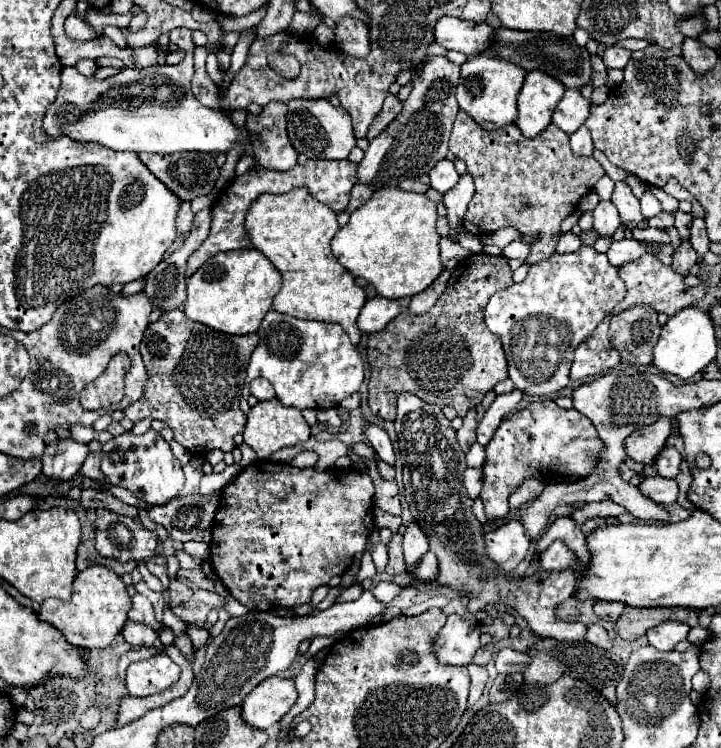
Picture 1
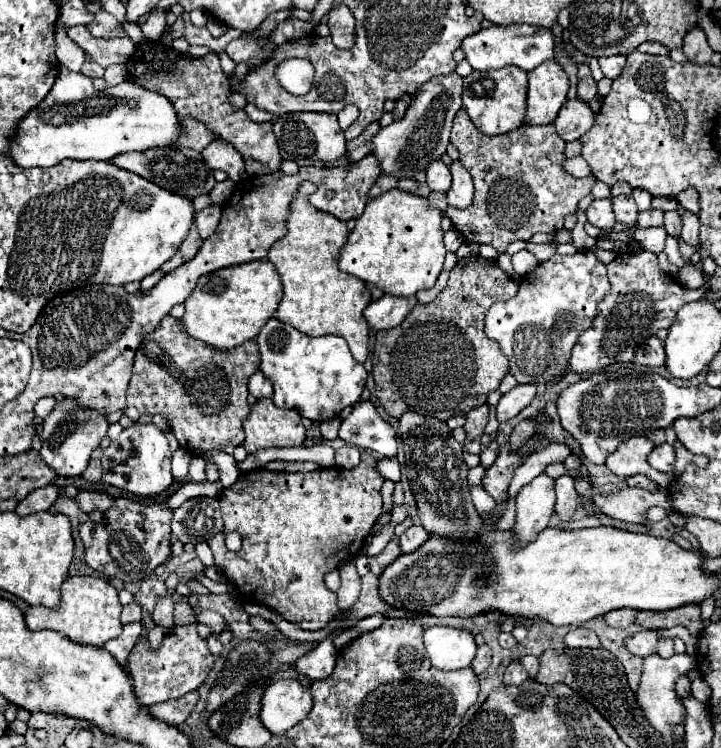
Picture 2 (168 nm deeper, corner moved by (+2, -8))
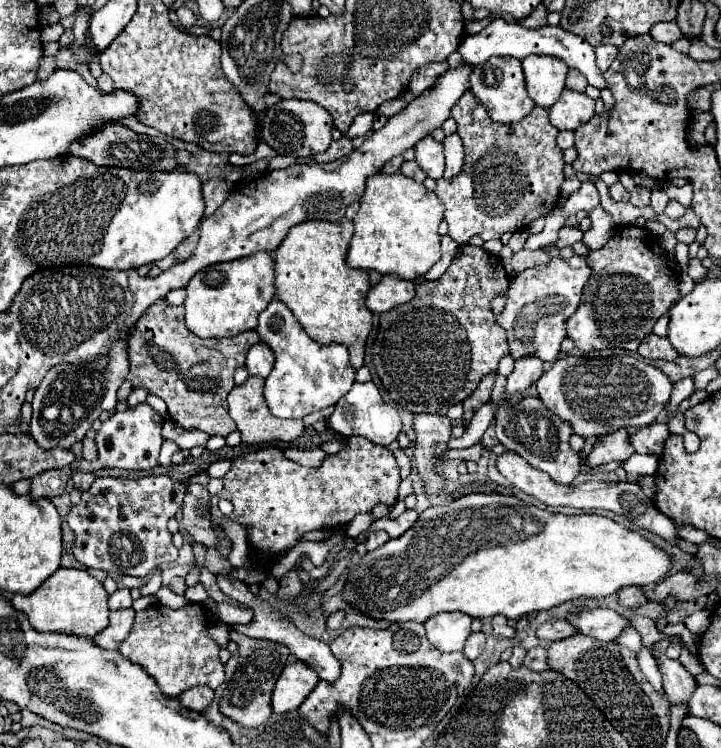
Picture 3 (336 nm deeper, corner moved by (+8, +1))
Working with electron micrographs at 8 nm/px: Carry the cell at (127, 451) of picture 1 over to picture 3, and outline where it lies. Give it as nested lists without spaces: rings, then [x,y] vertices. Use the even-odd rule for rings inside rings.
[[[148,403],[128,407],[122,413],[114,413],[108,421],[102,423],[96,435],[98,459],[104,463],[104,467],[150,471],[152,467],[158,465],[158,453],[162,445],[162,435],[160,435],[162,423],[164,419]]]

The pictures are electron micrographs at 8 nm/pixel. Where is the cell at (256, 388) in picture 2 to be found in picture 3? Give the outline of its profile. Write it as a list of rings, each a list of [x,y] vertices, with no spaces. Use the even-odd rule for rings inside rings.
[[[256,343],[246,357],[246,367],[250,371],[250,375],[258,375],[262,379],[266,379],[274,367],[274,351],[266,345],[266,343]]]

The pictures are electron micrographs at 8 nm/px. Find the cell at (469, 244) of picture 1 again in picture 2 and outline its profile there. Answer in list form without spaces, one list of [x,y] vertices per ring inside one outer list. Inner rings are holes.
[[[398,188],[384,192],[384,196],[370,200],[366,204],[364,214],[356,220],[354,230],[348,234],[346,244],[340,248],[338,266],[342,272],[352,274],[352,276],[364,280],[366,284],[374,284],[384,294],[392,294],[392,296],[408,298],[420,290],[432,288],[432,284],[436,282],[436,278],[442,270],[446,256],[446,246],[442,240],[444,232],[440,228],[440,220],[442,220],[442,212],[434,210],[426,198],[408,194],[408,192],[398,190]]]

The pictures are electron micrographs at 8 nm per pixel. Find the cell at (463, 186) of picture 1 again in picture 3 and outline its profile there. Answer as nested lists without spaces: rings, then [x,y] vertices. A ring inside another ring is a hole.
[[[458,133],[446,135],[446,139],[444,139],[444,155],[446,155],[444,179],[452,179],[462,171],[462,163],[464,163],[464,147],[462,147],[462,141],[460,141]]]

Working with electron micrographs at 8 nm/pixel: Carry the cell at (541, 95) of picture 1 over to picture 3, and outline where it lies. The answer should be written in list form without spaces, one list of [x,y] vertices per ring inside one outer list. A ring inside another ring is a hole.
[[[528,55],[522,59],[528,95],[540,107],[552,107],[566,81],[568,65],[562,59],[548,57],[548,55]]]

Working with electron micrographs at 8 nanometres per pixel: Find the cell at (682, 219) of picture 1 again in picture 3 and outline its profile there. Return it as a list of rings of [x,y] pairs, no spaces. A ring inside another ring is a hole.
[[[654,189],[652,191],[652,197],[650,197],[650,205],[654,207],[654,211],[660,215],[660,213],[664,213],[664,209],[666,209],[666,205],[668,205],[668,195],[664,193],[664,189]]]

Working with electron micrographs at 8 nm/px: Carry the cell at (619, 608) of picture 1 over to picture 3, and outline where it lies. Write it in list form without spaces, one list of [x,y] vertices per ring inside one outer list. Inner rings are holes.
[[[626,587],[624,591],[620,591],[620,603],[624,607],[640,607],[646,605],[646,595],[640,587]]]

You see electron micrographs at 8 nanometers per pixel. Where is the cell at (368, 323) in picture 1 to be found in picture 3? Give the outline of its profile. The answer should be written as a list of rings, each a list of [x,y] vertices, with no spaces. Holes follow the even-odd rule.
[[[384,275],[378,285],[374,285],[366,297],[366,305],[372,313],[384,313],[392,307],[408,303],[414,297],[414,281],[400,279],[398,275]]]

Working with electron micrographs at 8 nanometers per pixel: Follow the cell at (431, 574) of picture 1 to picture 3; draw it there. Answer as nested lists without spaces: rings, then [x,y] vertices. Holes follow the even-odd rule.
[[[470,493],[446,505],[430,507],[398,539],[390,539],[372,553],[366,553],[346,577],[342,601],[360,613],[390,621],[424,623],[436,613],[460,611],[470,617],[506,615],[520,619],[526,613],[550,609],[576,597],[606,597],[628,585],[660,581],[670,571],[670,557],[654,547],[640,533],[630,531],[602,515],[556,515],[508,495]]]

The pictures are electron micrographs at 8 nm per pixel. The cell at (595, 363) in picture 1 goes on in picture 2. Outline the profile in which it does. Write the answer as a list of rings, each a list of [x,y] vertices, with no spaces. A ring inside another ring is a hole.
[[[642,250],[638,254],[624,252],[618,254],[608,264],[608,278],[612,282],[612,294],[600,302],[600,314],[594,324],[582,332],[570,356],[570,370],[576,374],[598,372],[600,368],[616,362],[632,360],[634,348],[648,336],[656,334],[660,328],[670,328],[674,324],[676,312],[690,302],[704,298],[704,288],[684,288],[678,280],[662,274],[658,270],[656,254]]]

